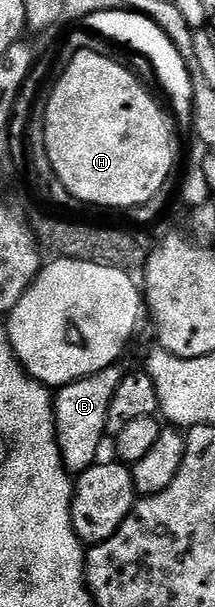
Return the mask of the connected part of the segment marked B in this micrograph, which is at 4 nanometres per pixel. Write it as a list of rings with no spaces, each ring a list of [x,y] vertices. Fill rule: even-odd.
[[[120,367],[104,368],[82,380],[64,384],[56,389],[53,402],[53,417],[57,431],[57,445],[65,467],[70,473],[86,472],[92,464],[98,463],[97,451],[101,448],[101,439],[107,436],[105,423],[109,417],[111,398],[119,390],[123,372]]]

